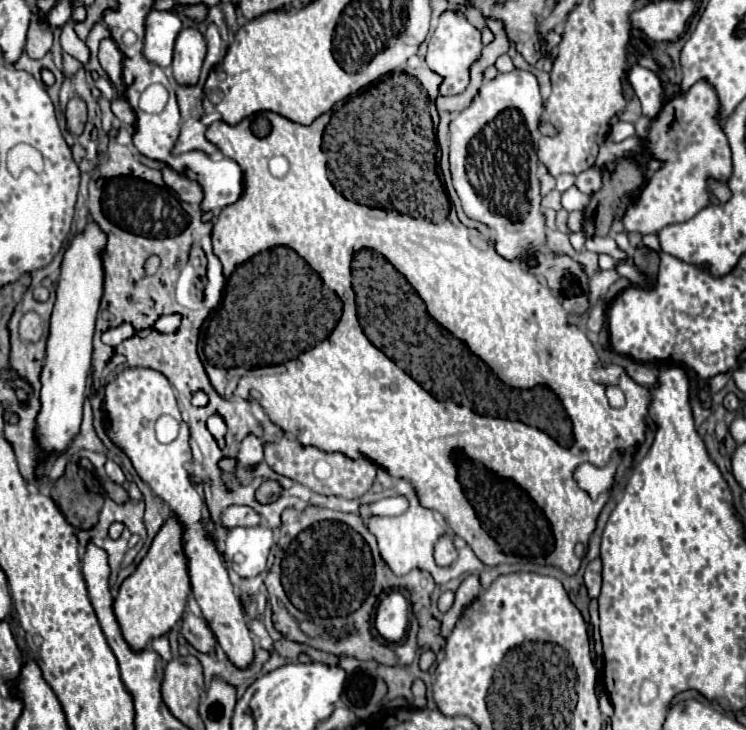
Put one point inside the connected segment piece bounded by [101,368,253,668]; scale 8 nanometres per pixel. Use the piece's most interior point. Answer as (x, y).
(137, 397)

